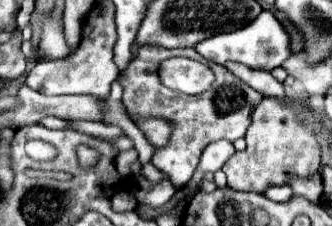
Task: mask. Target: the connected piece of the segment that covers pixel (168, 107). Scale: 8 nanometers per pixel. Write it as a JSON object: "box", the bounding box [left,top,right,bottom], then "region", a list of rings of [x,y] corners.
{"box":[118,46,264,190],"region":[[[146,46],[146,48],[140,48],[136,58],[132,58],[132,62],[128,64],[128,68],[120,72],[118,82],[124,88],[122,102],[132,120],[164,118],[172,126],[168,144],[156,148],[156,152],[152,156],[152,164],[160,172],[166,174],[166,178],[172,182],[172,186],[176,190],[180,190],[190,182],[190,178],[198,166],[200,152],[212,140],[224,138],[224,140],[234,142],[236,138],[242,138],[246,134],[246,130],[250,126],[252,110],[258,106],[258,102],[264,96],[260,92],[256,92],[254,88],[250,88],[248,84],[244,84],[242,80],[238,80],[238,76],[234,76],[230,70],[226,70],[220,64],[210,64],[216,80],[208,92],[196,94],[196,96],[174,92],[174,90],[162,86],[158,80],[158,64],[172,56],[186,56],[186,58],[194,58],[194,60],[202,62],[202,56],[194,48],[182,48],[182,50],[176,48],[174,52],[170,52],[166,48]]]}

